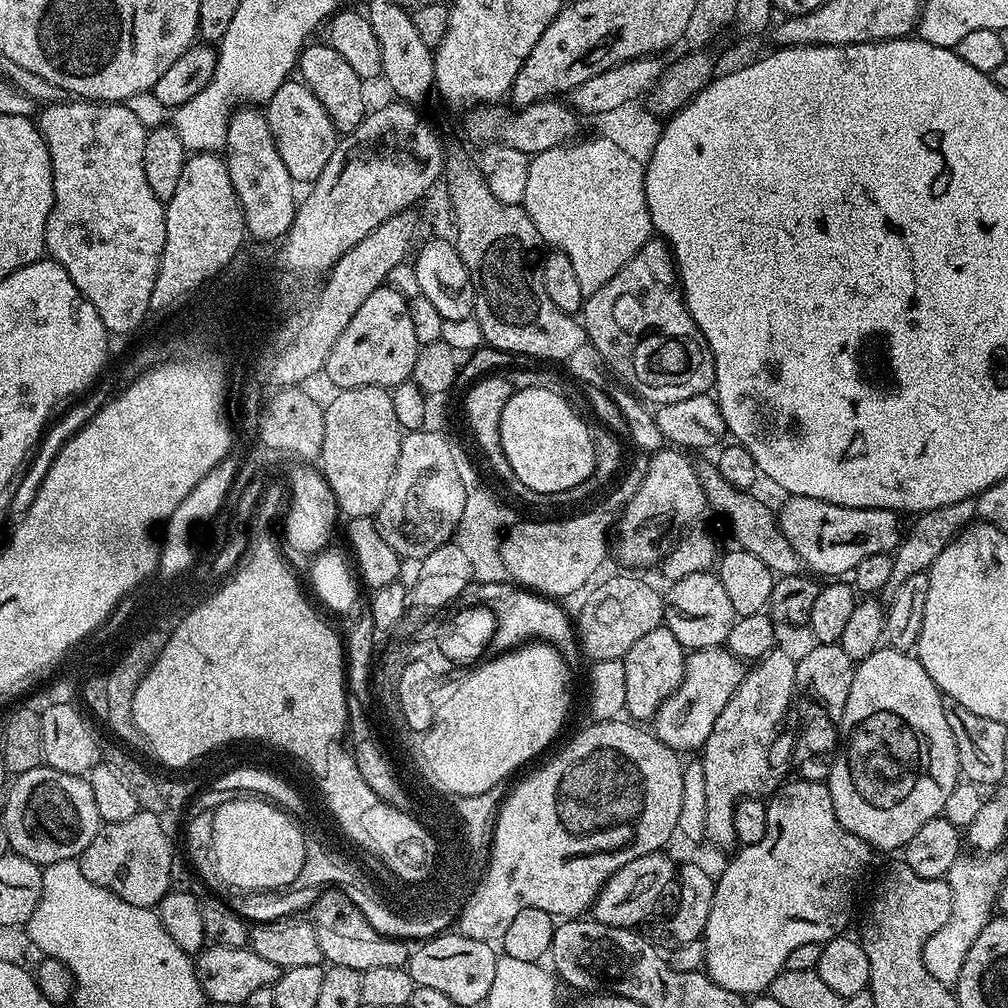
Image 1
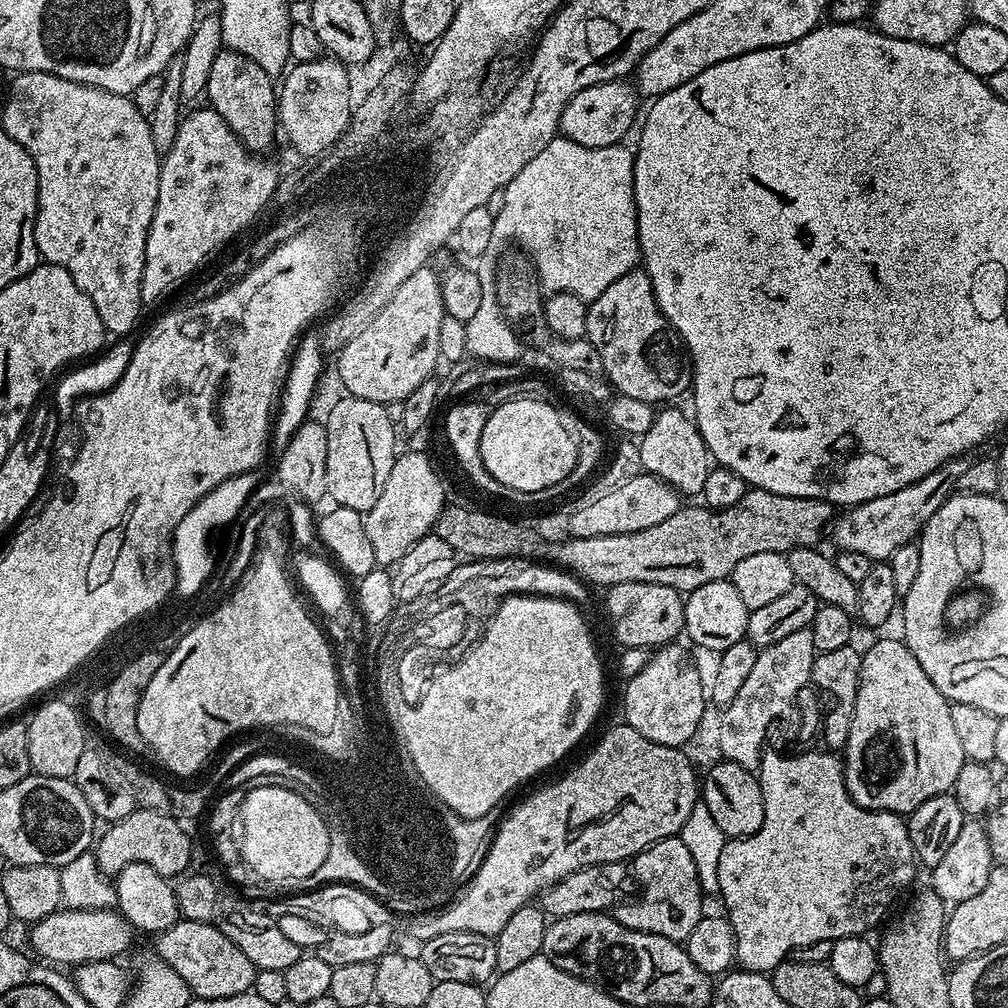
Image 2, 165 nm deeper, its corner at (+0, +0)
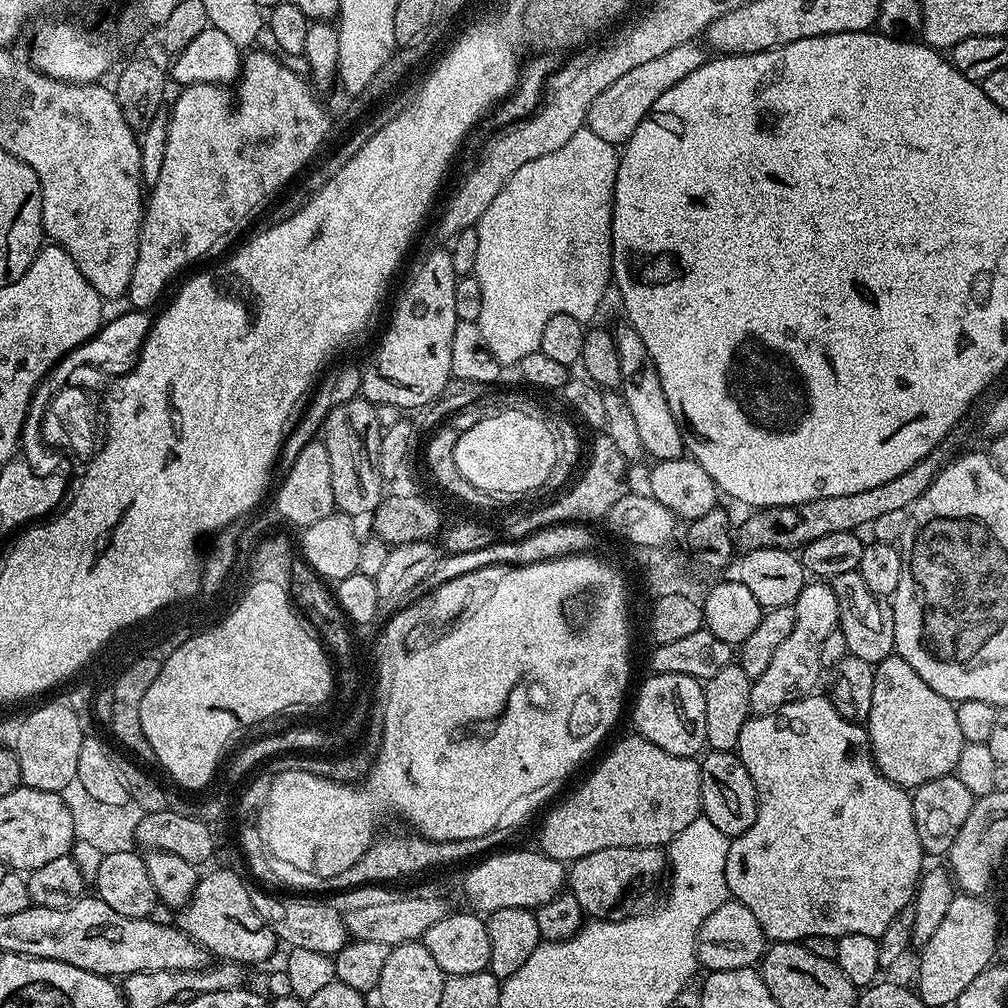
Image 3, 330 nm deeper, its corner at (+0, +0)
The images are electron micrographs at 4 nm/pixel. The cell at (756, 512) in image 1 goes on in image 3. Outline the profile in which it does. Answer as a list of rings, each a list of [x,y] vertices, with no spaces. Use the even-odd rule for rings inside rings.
[[[858,570],[850,574],[838,574],[830,581],[830,587],[838,598],[840,611],[838,630],[846,638],[848,655],[862,658],[862,662],[870,662],[873,666],[883,662],[887,656],[893,655],[896,643],[894,642],[894,614],[891,603],[875,596],[870,586],[862,582],[862,574]]]

